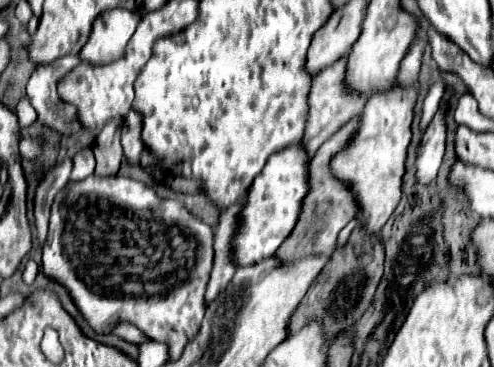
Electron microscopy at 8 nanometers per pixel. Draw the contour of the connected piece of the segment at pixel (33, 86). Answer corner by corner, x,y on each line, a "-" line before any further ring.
79,56
59,58
47,66
35,68
35,72
31,74
27,82
27,96
36,111
36,121
63,135
69,134
69,132
63,132
65,112
71,112
71,108
77,111
73,105
60,100
57,93
57,82
61,80
61,76
71,72
79,62
81,62

